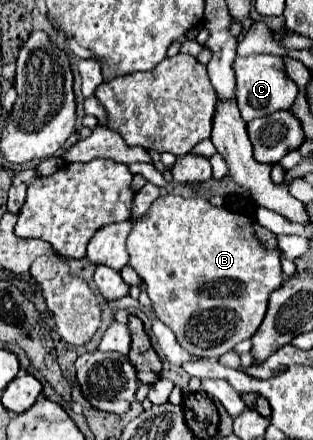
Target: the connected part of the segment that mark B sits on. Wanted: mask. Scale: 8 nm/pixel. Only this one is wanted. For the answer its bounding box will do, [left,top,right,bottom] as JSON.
[127,194,285,358]

